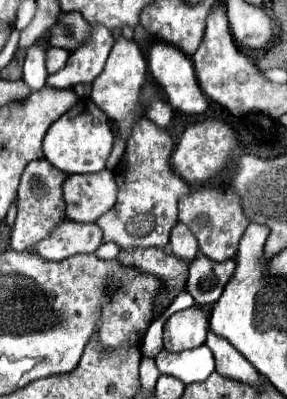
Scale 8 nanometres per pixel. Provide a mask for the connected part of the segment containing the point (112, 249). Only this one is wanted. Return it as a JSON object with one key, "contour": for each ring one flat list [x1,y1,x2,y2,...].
{"contour":[[102,243,100,249,96,251,96,255,100,259,116,259,118,253,120,253,120,247,116,243]]}

